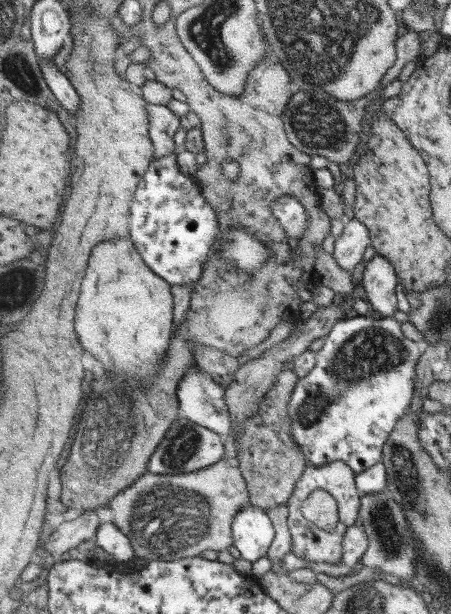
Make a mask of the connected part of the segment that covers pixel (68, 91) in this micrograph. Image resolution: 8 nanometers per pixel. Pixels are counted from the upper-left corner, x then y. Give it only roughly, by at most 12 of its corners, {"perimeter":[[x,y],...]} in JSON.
{"perimeter":[[52,59],[39,67],[46,83],[75,118],[83,102],[71,79]]}

